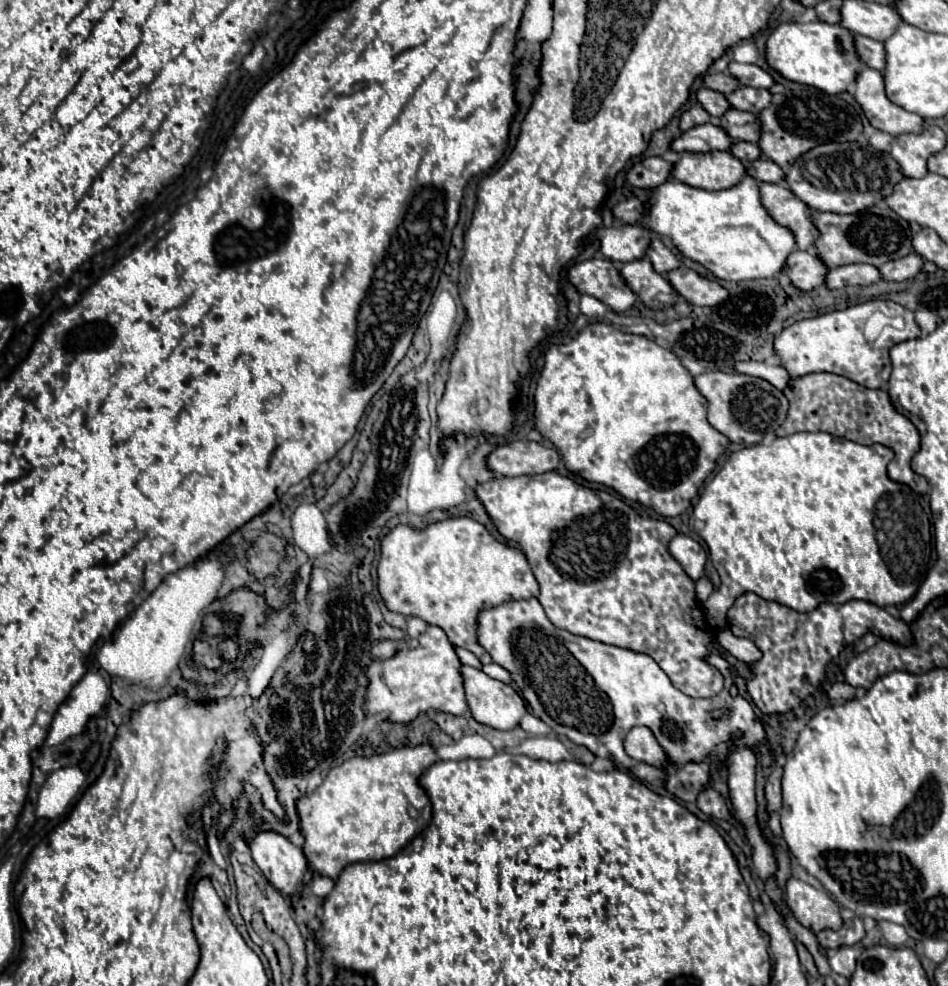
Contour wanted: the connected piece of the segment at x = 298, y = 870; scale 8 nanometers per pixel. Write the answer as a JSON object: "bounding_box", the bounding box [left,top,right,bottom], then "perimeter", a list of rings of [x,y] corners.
{"bounding_box":[249,829,307,897],"perimeter":[[[257,829],[249,841],[251,857],[269,879],[269,883],[295,897],[307,871],[305,855],[285,835],[273,829]]]}

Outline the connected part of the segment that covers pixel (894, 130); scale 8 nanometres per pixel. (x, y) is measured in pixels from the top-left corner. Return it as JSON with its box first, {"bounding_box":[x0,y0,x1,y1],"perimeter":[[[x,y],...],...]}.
{"bounding_box":[855,67,923,135],"perimeter":[[[863,67],[855,79],[855,101],[861,105],[869,123],[889,135],[901,135],[923,129],[923,119],[915,113],[895,107],[883,91],[883,75],[877,69]]]}

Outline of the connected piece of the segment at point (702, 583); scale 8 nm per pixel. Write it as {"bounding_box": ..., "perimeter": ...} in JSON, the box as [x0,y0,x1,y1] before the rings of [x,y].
{"bounding_box":[695,575,713,601],"perimeter":[[[703,575],[703,577],[695,583],[695,591],[697,591],[697,595],[699,595],[699,601],[705,601],[705,599],[713,593],[713,583],[711,583],[711,579]]]}

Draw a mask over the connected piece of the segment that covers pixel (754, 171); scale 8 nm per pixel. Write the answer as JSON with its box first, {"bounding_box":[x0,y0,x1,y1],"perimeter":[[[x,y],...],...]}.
{"bounding_box":[747,157,783,183],"perimeter":[[[759,157],[747,165],[747,175],[751,175],[757,181],[765,181],[765,183],[783,181],[781,167],[775,167],[775,163],[771,163],[769,159],[763,159],[763,157]]]}

